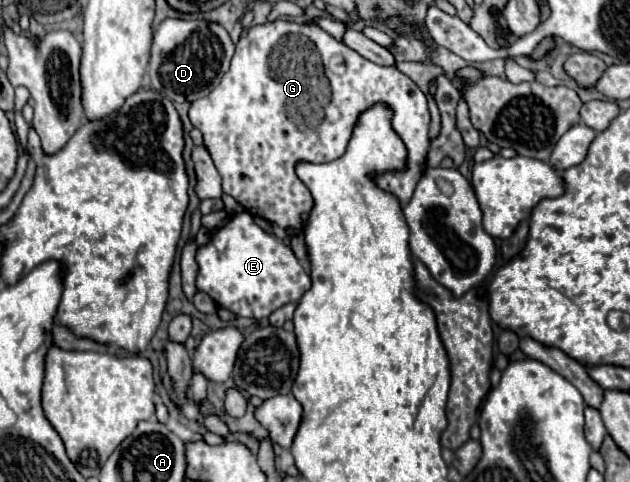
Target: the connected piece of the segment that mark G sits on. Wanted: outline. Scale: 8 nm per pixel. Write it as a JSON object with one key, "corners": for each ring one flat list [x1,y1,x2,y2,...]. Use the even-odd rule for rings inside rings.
{"corners":[[277,19,273,23,253,25,237,41,237,51,231,59,229,71,223,75,219,85,207,95,191,103,189,119,203,133,203,143,223,179,223,191,239,201,245,211,255,217,263,217,279,227,303,227,305,213,311,211,313,199,307,187,295,175,297,161,325,163,341,157,349,143,351,131,361,111,369,109,373,103,387,103,393,109,393,129,405,141,409,151,409,167,403,173,385,173,377,177,381,189,399,197,405,205,415,185,421,179,425,169,425,157,429,149,429,109,427,97,423,91,397,67,375,65,369,59,363,59,359,53,345,47,341,41,325,33,315,25,299,25,293,21],[341,55,345,63,343,73,335,73,331,67,333,57]]}

